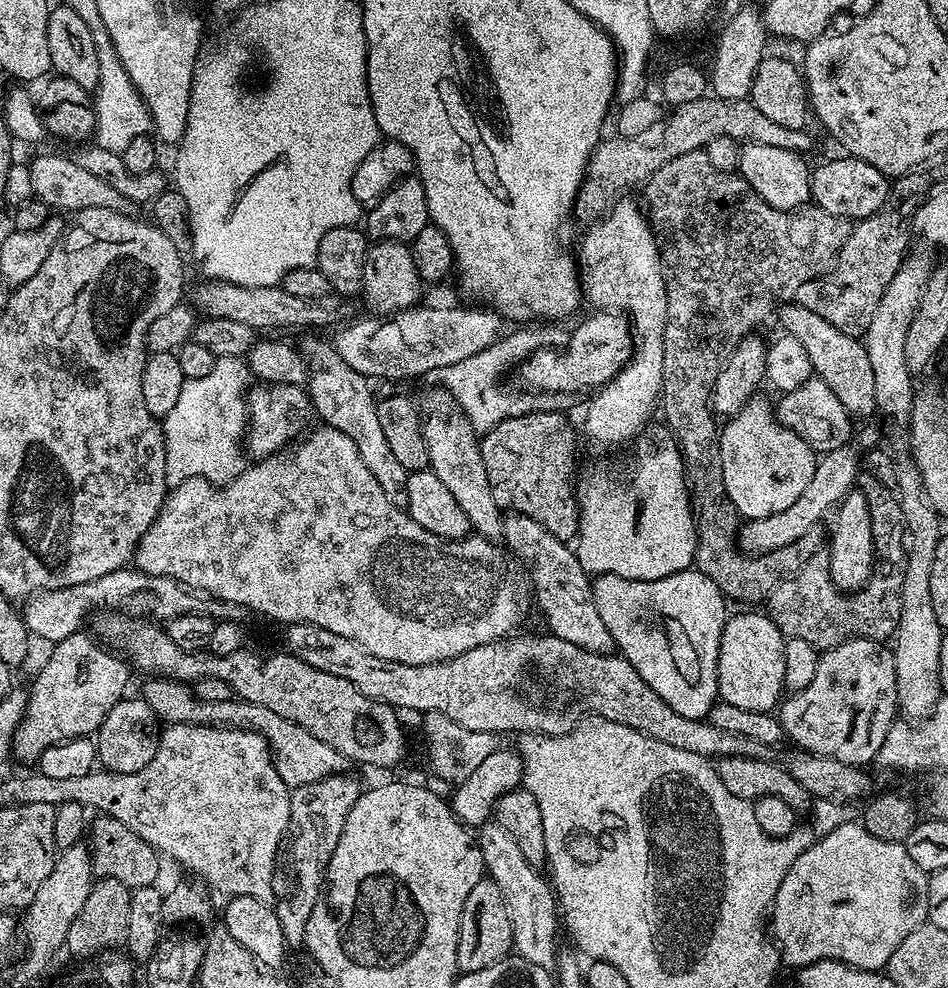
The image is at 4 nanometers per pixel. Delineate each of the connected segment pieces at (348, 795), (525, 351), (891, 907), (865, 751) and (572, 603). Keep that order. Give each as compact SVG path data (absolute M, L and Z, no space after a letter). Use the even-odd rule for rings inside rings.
M348 775L327 776L313 784L302 784L291 789L290 818L288 819L287 830L287 835L290 839L286 844L286 852L288 848L288 856L292 859L292 868L296 871L296 889L289 894L288 900L278 901L279 899L277 899L274 904L276 917L282 926L284 943L289 949L296 947L299 949L303 945L304 935L306 934L306 922L314 910L316 901L321 899L322 889L326 884L328 863L334 854L334 846L338 846L338 838L342 834L342 826L346 826L346 818L350 814L354 802L358 802L360 797L362 785L354 777Z
M536 322L526 324L514 332L509 331L505 336L500 337L488 348L480 350L477 354L469 356L440 368L432 374L439 387L449 393L454 402L464 412L472 428L477 433L488 432L498 422L505 421L510 417L522 417L532 412L563 412L571 413L582 399L581 393L576 391L552 391L538 392L522 390L524 392L514 392L506 390L501 386L502 376L512 367L518 366L522 361L527 360L538 349L544 348L566 348L569 344L571 331L558 322ZM512 332L512 333L511 333Z
M849 822L823 833L816 843L811 844L802 854L798 854L798 858L794 858L794 866L790 866L790 870L786 870L786 878L782 878L782 886L778 886L778 894L772 902L770 909L770 936L775 947L780 949L781 961L787 967L789 964L792 970L805 968L807 964L813 964L819 960L837 960L843 964L854 966L858 970L878 972L887 969L890 954L894 954L894 950L898 950L900 943L906 939L906 934L910 934L910 930L918 930L918 926L922 926L927 921L927 918L928 876L918 866L918 862L914 862L914 858L910 858L910 854L904 849L903 844L882 842L882 838L874 838L874 834L866 831L863 823Z
M851 638L842 642L838 646L834 646L828 651L820 652L820 661L818 662L818 670L814 670L814 678L810 681L810 686L806 686L806 690L791 693L779 705L778 719L780 725L784 727L784 735L790 741L793 740L797 749L812 752L815 756L829 756L843 764L855 764L857 766L865 766L864 764L872 764L876 755L882 750L882 746L886 742L886 734L890 730L892 724L898 720L898 705L896 702L896 654L891 647L885 646L878 640L865 640L859 638Z
M509 512L503 519L503 543L510 552L512 547L513 557L516 555L528 563L532 584L536 587L536 600L548 622L547 631L562 638L562 642L570 642L582 650L590 650L594 654L611 653L616 643L598 615L598 606L594 606L590 595L590 576L582 570L579 555L574 554L573 549L571 552L565 541L554 538L546 526L534 522L534 518L526 518L526 514Z

